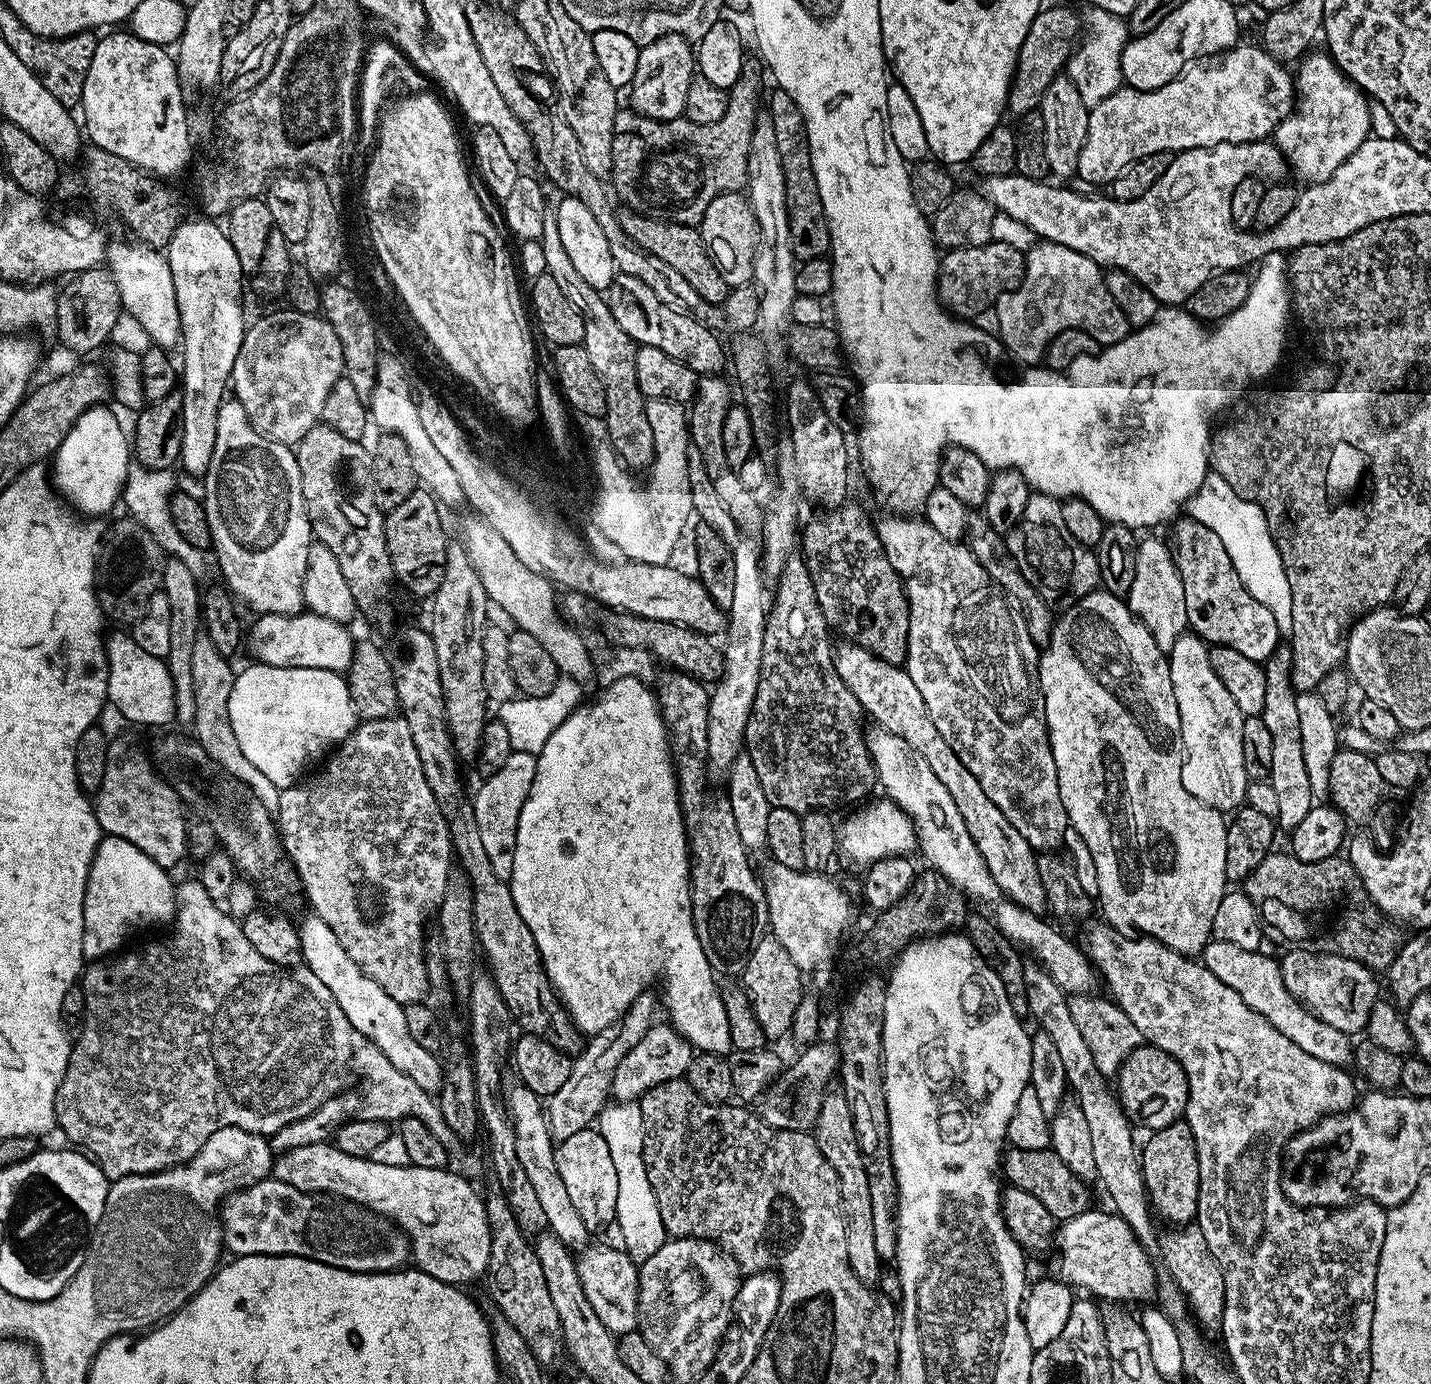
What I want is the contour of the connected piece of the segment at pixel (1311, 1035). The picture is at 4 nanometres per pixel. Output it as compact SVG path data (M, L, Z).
M1213 938L1204 947L1202 963L1210 970L1210 974L1214 974L1214 978L1226 982L1230 990L1237 992L1242 1002L1246 1002L1246 1006L1262 1014L1262 1018L1266 1018L1266 1022L1270 1022L1274 1030L1282 1030L1282 1034L1286 1034L1286 1038L1290 1038L1294 1046L1302 1046L1306 1054L1322 1058L1322 1062L1327 1064L1347 1065L1347 1060L1349 1063L1354 1056L1354 1044L1350 1036L1320 1021L1297 1001L1283 984L1279 963L1262 953L1260 950L1242 950L1242 946L1234 946L1234 942L1222 942Z

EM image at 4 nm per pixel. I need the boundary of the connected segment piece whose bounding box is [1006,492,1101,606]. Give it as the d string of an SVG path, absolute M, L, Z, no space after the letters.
M1032 492L1021 520L1006 536L1010 554L1014 554L1018 570L1022 570L1022 578L1026 578L1038 595L1052 606L1074 604L1101 587L1095 551L1082 546L1071 536L1070 530L1066 530L1060 506L1057 497Z

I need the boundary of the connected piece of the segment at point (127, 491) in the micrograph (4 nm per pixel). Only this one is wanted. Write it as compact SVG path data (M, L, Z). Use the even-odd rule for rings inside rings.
M129 467L128 477L124 482L122 504L128 507L127 515L131 519L137 520L142 526L146 526L146 530L150 530L154 542L158 542L169 557L180 559L197 578L200 578L203 577L205 553L201 549L190 546L190 542L186 542L182 534L178 534L178 526L174 526L174 518L170 514L168 499L178 488L174 473L172 468Z

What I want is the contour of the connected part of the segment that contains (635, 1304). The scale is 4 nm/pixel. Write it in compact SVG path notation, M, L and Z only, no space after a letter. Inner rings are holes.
M592 1242L575 1259L582 1290L586 1290L586 1297L594 1313L608 1331L615 1336L621 1336L635 1331L639 1325L640 1274L637 1261L619 1247L616 1248Z

